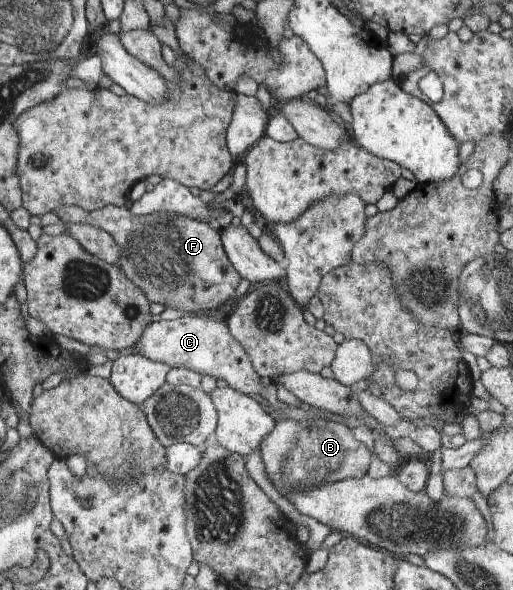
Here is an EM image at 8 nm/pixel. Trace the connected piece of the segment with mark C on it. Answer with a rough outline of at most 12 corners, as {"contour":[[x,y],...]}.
{"contour":[[193,314],[149,326],[139,354],[263,390],[225,320]]}

